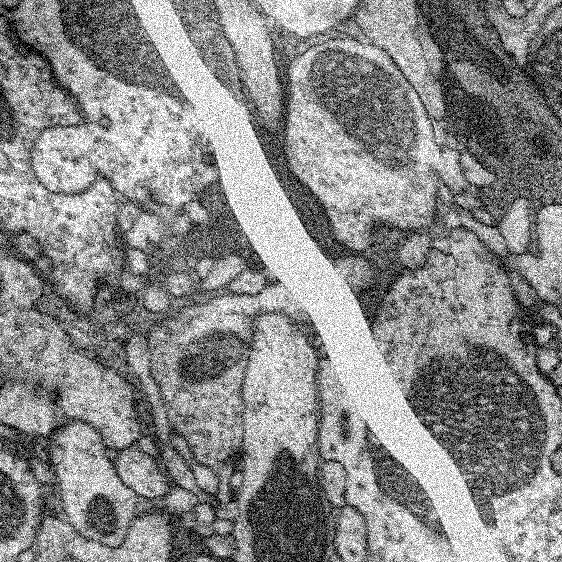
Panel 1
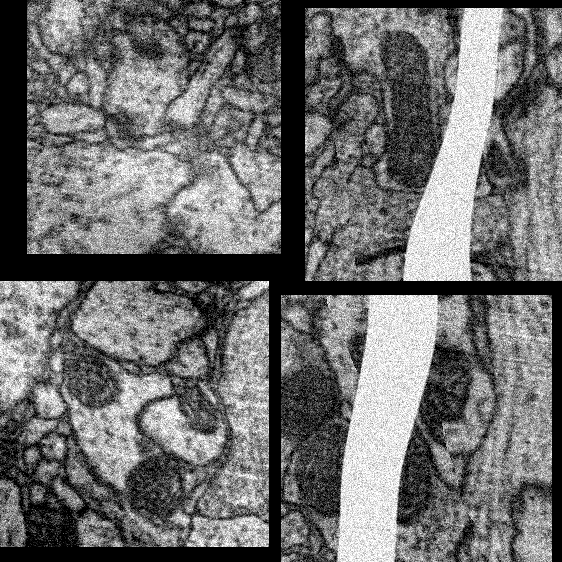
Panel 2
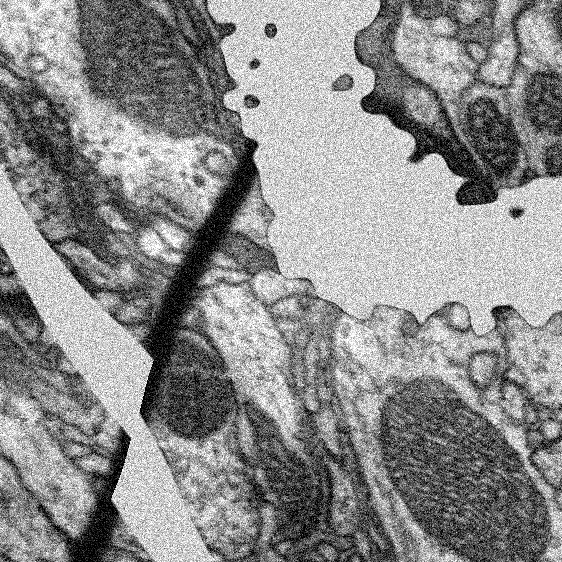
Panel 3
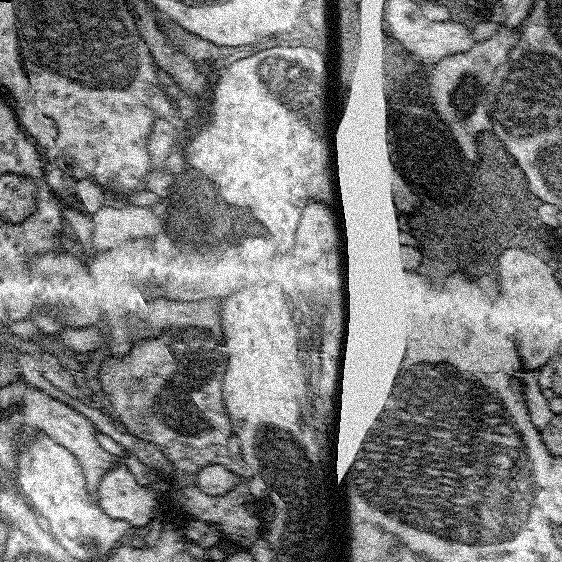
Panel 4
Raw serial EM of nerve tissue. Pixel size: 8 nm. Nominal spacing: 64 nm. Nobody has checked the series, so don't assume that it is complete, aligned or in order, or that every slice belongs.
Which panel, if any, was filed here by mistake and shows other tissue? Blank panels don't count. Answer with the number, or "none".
2

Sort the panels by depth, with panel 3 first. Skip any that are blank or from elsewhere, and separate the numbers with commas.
3, 4, 1

